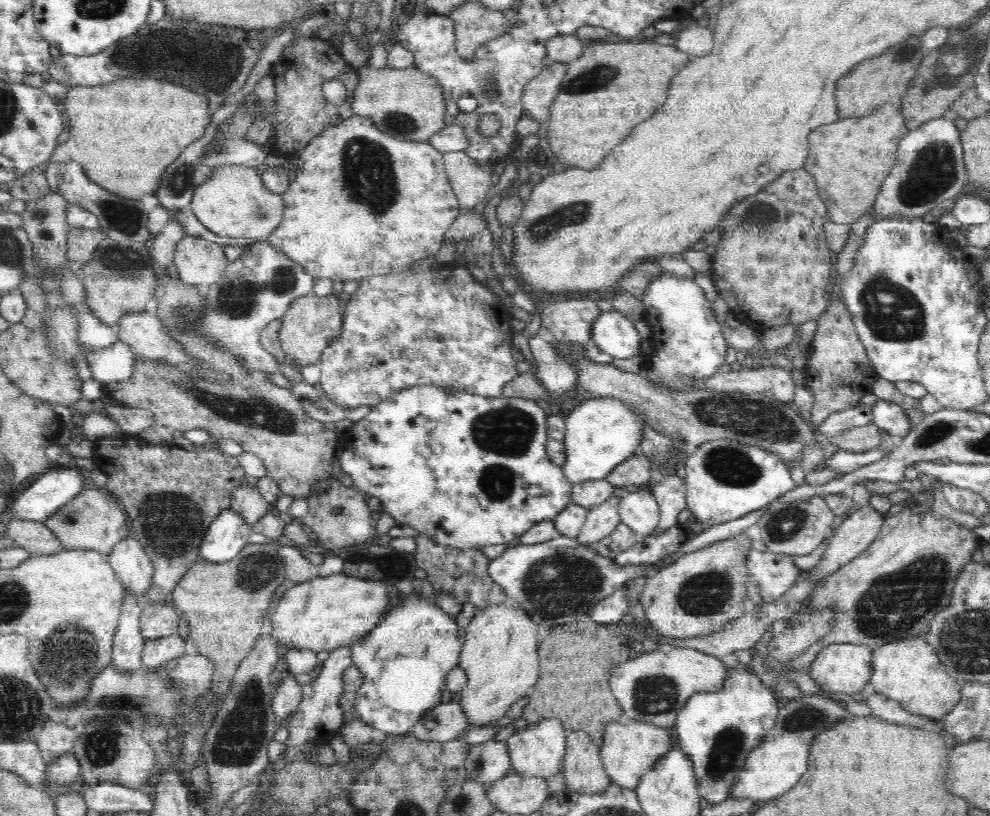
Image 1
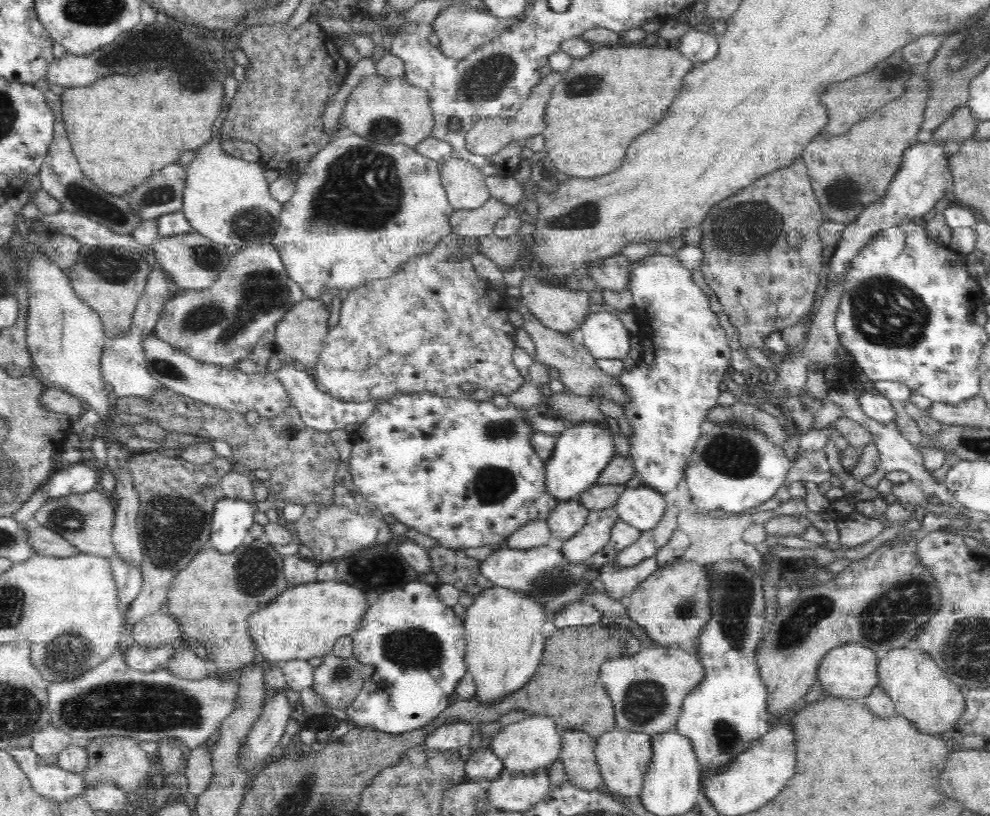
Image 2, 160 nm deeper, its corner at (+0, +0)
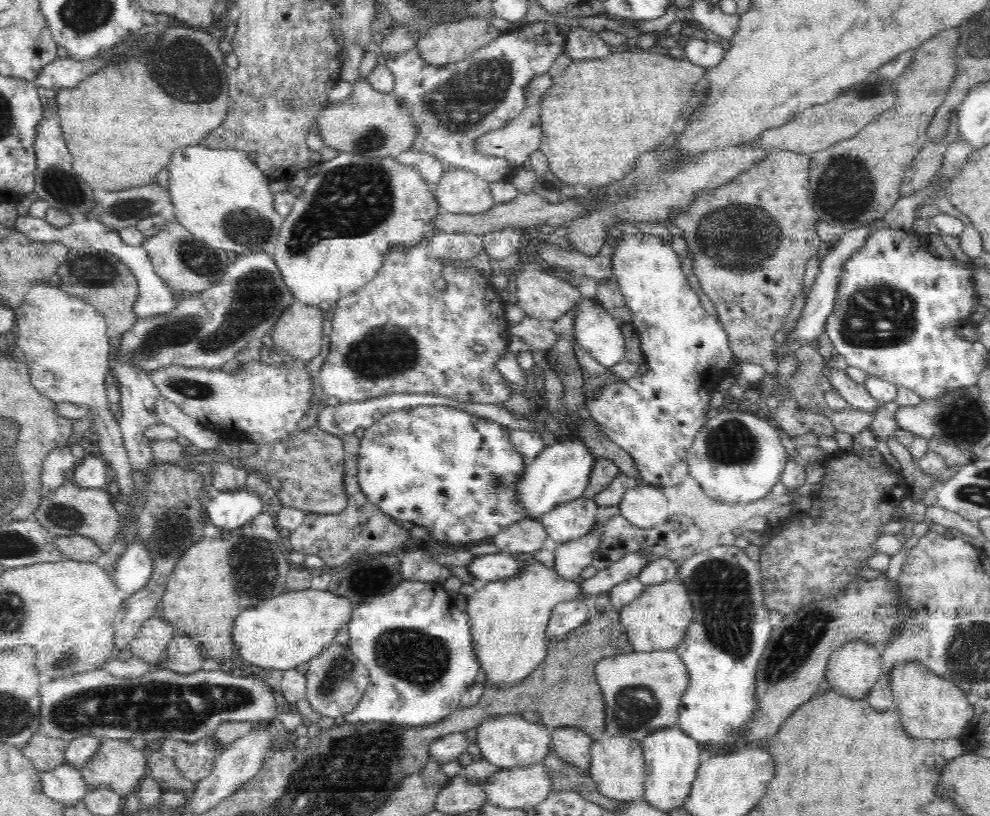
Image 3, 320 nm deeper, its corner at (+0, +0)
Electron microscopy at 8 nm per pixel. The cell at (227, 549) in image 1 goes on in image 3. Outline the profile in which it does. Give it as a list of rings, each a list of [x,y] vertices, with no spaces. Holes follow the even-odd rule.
[[[240,487],[228,491],[220,491],[215,498],[204,504],[206,515],[218,529],[234,530],[248,524],[252,518],[262,513],[261,494]]]

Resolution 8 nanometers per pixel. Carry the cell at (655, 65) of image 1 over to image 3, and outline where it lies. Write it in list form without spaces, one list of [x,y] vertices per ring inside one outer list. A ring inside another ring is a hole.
[[[634,48],[622,53],[610,53],[604,58],[596,58],[592,60],[572,61],[566,67],[566,70],[554,79],[553,86],[546,91],[541,102],[540,111],[540,126],[543,132],[543,137],[539,146],[539,151],[547,158],[549,171],[552,172],[558,179],[566,184],[582,184],[586,188],[602,188],[602,186],[610,186],[618,180],[624,180],[634,168],[638,158],[644,152],[652,152],[656,150],[660,144],[666,142],[668,134],[674,128],[674,122],[680,116],[682,106],[688,102],[692,96],[692,87],[706,77],[706,69],[692,64],[687,58],[676,59],[670,55],[662,55],[659,53],[646,53],[644,49]]]

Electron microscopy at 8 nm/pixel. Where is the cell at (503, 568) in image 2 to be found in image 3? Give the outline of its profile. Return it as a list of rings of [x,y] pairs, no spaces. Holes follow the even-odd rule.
[[[500,552],[475,556],[467,567],[474,579],[490,583],[514,576],[523,569],[524,565],[516,561],[512,554]]]

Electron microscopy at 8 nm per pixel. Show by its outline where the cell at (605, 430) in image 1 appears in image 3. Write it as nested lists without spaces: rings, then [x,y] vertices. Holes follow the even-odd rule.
[[[572,435],[564,442],[557,441],[542,453],[526,462],[526,466],[515,484],[516,500],[525,510],[526,519],[538,519],[552,508],[583,496],[589,483],[593,456],[582,440]]]

